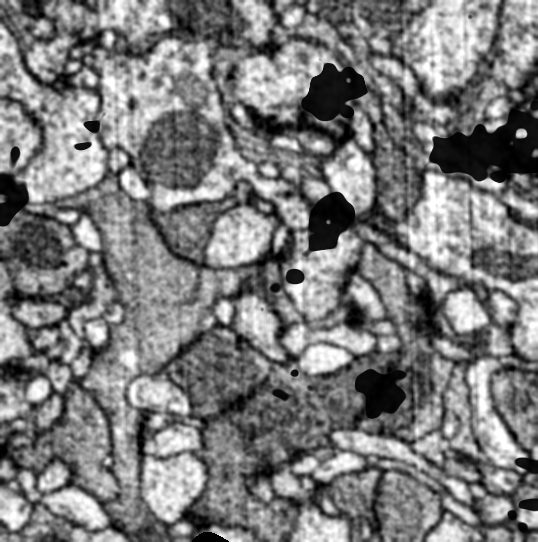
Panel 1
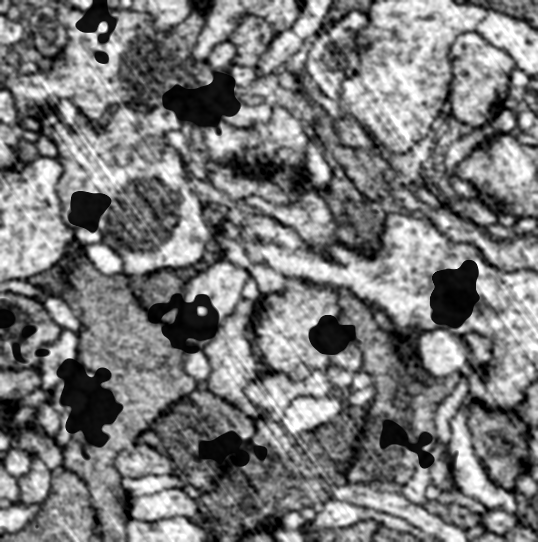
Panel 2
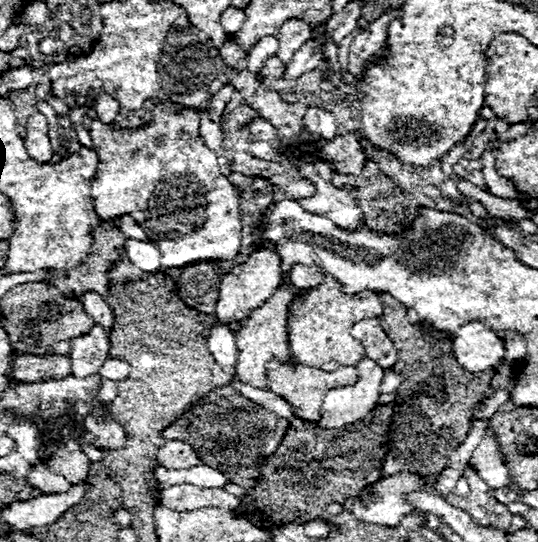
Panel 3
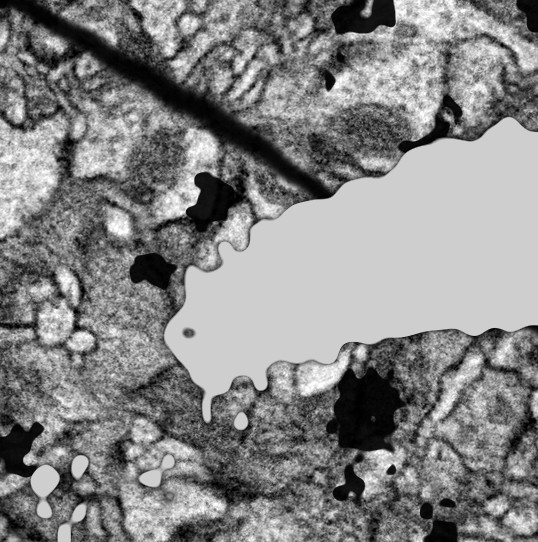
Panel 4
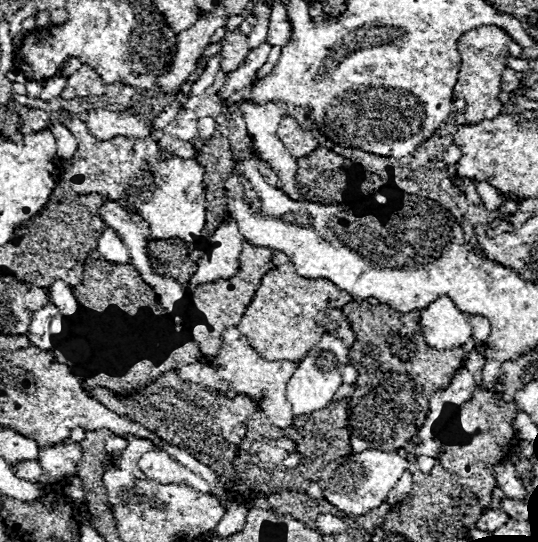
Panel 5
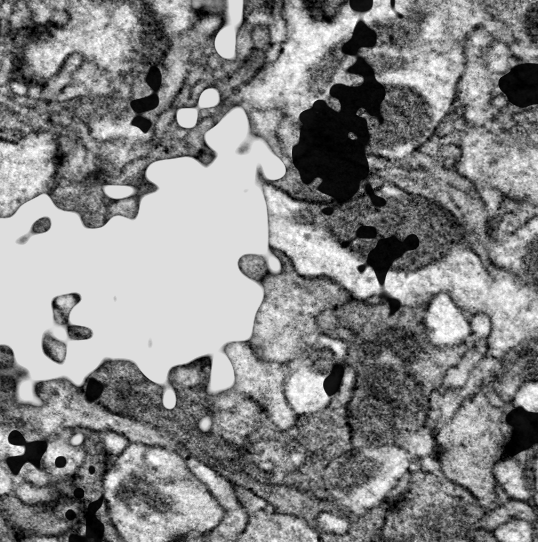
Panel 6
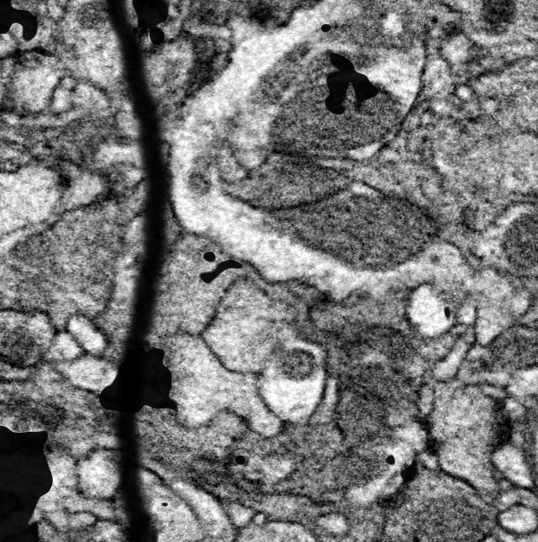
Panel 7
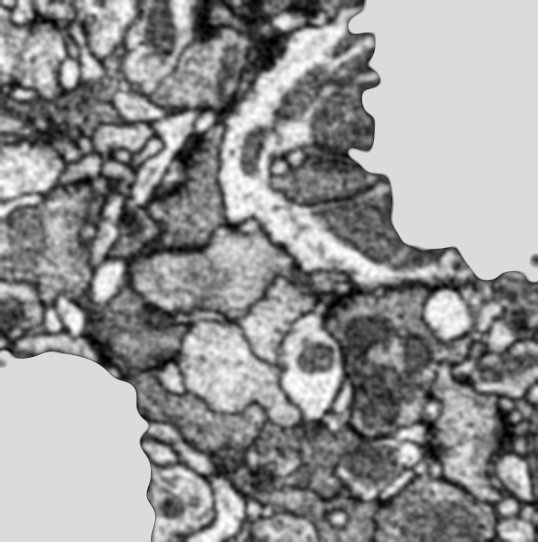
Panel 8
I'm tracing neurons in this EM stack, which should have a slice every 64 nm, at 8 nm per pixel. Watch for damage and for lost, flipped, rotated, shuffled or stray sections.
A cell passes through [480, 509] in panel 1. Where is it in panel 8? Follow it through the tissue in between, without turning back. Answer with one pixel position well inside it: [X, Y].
[509, 507]

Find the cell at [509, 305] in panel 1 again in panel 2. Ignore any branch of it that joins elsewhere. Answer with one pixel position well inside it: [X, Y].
[481, 350]

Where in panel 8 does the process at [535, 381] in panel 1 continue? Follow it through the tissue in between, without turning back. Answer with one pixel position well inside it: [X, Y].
[469, 432]

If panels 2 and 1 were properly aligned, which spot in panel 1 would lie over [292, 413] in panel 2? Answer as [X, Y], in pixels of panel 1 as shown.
[313, 357]

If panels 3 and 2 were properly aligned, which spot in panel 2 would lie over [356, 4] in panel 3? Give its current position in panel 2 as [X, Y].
[318, 8]

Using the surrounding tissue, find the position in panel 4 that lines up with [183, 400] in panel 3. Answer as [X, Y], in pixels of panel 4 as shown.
[149, 373]

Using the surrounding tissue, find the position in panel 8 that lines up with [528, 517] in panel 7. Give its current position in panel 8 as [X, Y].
[524, 531]

